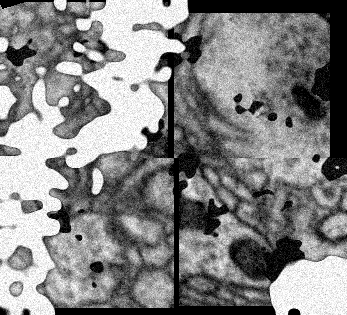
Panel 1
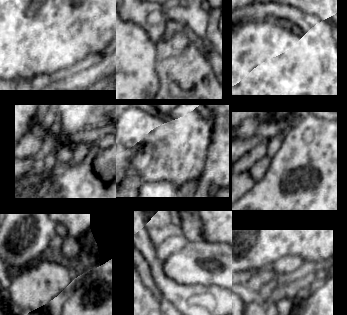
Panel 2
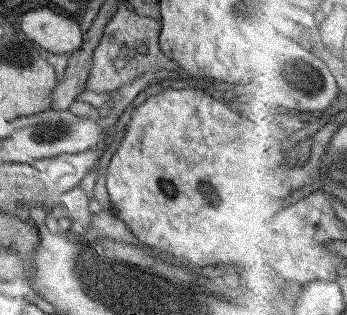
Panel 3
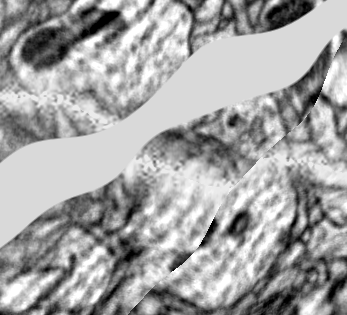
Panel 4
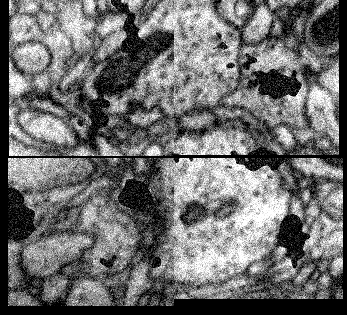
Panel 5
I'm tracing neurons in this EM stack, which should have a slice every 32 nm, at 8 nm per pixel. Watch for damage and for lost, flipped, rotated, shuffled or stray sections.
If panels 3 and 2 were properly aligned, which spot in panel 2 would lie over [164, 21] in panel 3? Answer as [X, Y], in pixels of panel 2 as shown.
[152, 65]

